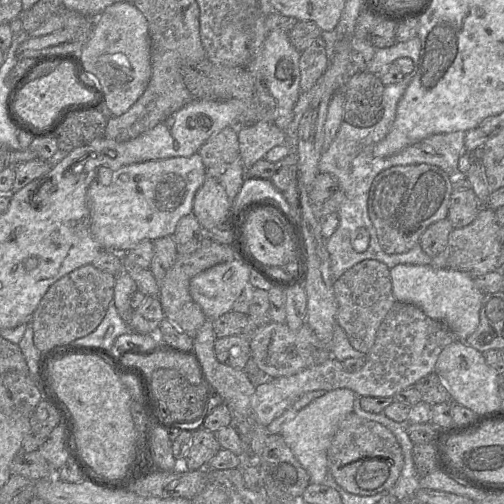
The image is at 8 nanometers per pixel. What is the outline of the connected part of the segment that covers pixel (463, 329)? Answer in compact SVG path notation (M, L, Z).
M399 264L390 269L390 277L395 301L419 307L426 316L445 325L458 340L465 341L478 327L484 294L466 273L434 269L430 265Z

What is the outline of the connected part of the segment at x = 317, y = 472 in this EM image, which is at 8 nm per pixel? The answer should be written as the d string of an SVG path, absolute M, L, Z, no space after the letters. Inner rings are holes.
M348 388L328 391L304 407L293 419L285 422L281 427L280 435L307 471L310 483L324 484L328 472L328 449L340 422L353 412L356 398L357 394Z

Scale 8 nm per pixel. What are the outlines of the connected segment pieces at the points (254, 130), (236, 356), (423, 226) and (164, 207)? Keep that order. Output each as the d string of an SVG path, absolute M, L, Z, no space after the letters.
M258 121L240 125L237 131L240 161L246 171L263 159L270 149L287 144L285 132L274 122Z
M239 335L217 338L214 351L219 362L236 370L245 370L251 358L249 338Z
M429 164L393 166L373 180L368 200L368 215L377 240L386 254L401 254L412 249L433 223L447 219L455 177Z
M198 152L189 157L134 163L117 170L99 167L87 189L94 239L102 250L124 254L143 241L174 234L181 218L192 212L194 197L206 171Z

